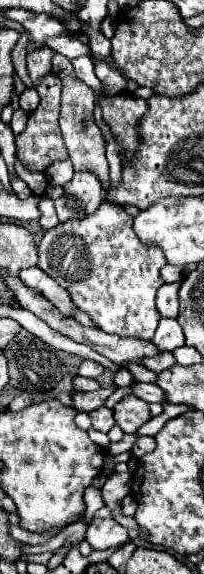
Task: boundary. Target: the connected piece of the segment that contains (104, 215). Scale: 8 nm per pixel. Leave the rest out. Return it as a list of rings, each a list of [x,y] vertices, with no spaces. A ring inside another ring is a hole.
[[[103,201],[95,215],[91,215],[89,219],[71,219],[49,229],[39,243],[37,267],[43,269],[49,277],[53,277],[57,283],[65,285],[65,289],[69,289],[73,297],[73,303],[81,311],[85,311],[91,317],[91,321],[105,333],[151,341],[161,319],[155,307],[155,293],[165,283],[159,275],[159,269],[165,265],[165,257],[161,255],[161,251],[157,251],[157,247],[141,247],[131,223],[133,217],[129,217],[121,207]]]

